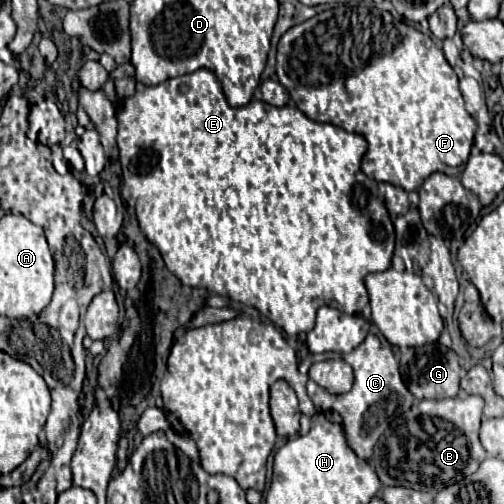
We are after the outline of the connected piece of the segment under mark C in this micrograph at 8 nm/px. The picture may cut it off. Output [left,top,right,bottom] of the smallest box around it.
[299,333,413,459]

